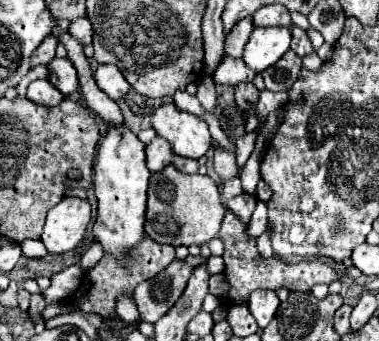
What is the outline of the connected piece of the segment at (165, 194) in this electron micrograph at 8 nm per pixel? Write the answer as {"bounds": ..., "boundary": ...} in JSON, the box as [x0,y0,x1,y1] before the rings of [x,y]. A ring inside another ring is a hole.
{"bounds":[144,163,226,245],"boundary":[[[172,163],[166,165],[162,171],[152,173],[148,185],[148,201],[146,201],[146,223],[144,231],[158,243],[168,245],[202,245],[210,239],[218,237],[220,223],[226,211],[220,201],[220,191],[216,181],[208,175],[188,175],[178,171]]]}

